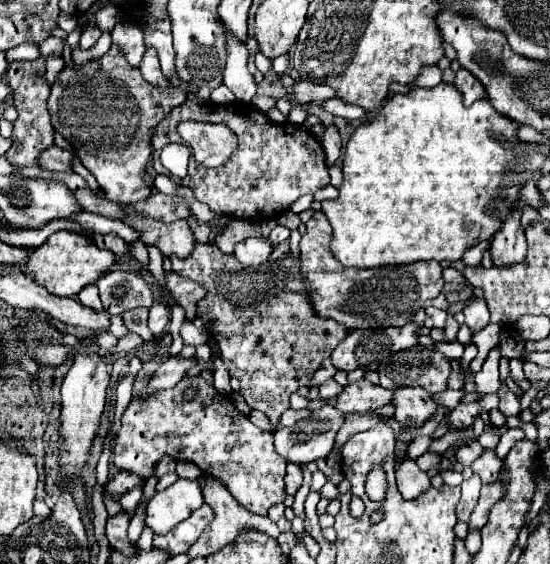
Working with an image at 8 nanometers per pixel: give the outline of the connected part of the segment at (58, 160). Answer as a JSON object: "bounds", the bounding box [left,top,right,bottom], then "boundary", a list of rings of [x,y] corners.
{"bounds":[37,147,75,173],"boundary":[[[49,147],[45,149],[37,163],[43,171],[53,171],[53,173],[59,173],[59,171],[69,171],[71,169],[71,159],[73,159],[75,151],[65,151],[65,149],[59,149],[59,147]]]}

